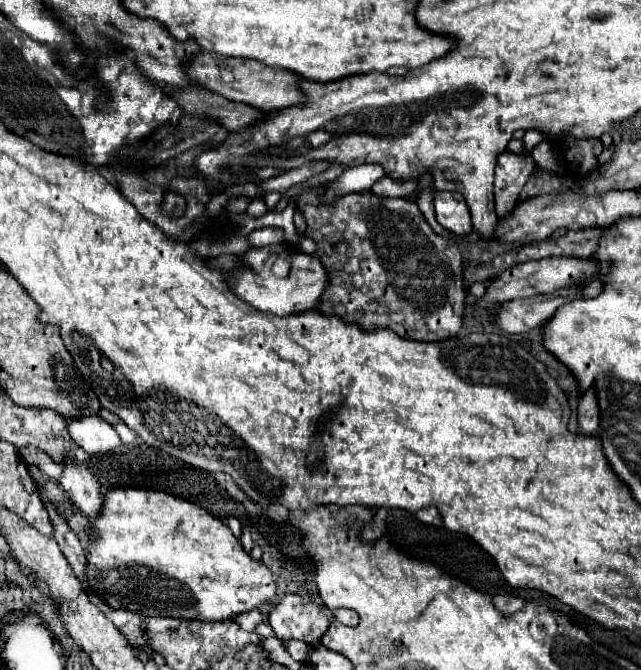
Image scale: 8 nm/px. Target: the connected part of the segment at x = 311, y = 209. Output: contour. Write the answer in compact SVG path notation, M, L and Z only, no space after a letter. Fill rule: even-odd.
M324 187L306 189L298 199L298 207L306 219L306 237L316 241L316 257L328 273L328 287L316 307L320 313L332 313L346 323L358 323L362 329L386 327L404 339L442 341L454 337L462 327L464 315L464 281L462 255L454 241L450 247L432 231L416 203L406 199L380 199L370 191L352 193L334 205L320 205Z

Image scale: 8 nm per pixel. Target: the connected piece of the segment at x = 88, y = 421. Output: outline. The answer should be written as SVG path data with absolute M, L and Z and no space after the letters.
M78 415L76 419L68 419L68 435L88 455L114 451L122 443L114 427L98 415Z

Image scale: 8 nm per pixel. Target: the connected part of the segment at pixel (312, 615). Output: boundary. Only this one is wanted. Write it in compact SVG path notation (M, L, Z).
M318 591L312 597L300 593L286 593L268 613L268 623L274 629L276 637L282 641L300 639L308 645L320 641L328 623L334 619L334 611L324 607Z

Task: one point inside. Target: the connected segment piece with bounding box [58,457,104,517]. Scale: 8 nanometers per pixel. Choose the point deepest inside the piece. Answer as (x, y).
(83, 489)

